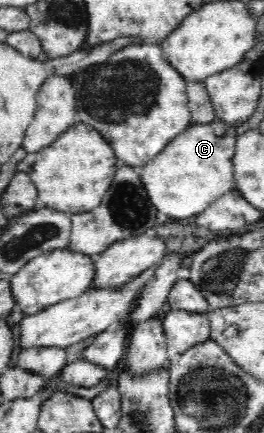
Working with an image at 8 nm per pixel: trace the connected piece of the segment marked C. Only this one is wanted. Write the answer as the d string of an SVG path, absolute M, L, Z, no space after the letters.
M217 117L208 124L192 123L142 167L140 178L148 190L150 203L172 218L191 218L206 210L208 202L234 190L232 162L236 143L235 126Z

